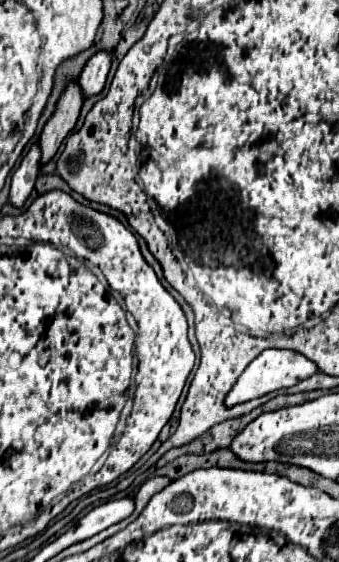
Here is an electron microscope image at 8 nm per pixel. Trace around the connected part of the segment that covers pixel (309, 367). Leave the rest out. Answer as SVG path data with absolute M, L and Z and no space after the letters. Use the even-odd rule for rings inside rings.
M271 348L271 350L263 350L247 368L245 372L237 378L237 382L233 384L233 388L229 390L229 394L225 396L223 404L227 408L235 406L235 404L241 404L241 402L247 402L247 400L253 400L253 398L261 398L269 392L275 392L279 388L289 388L289 386L295 386L297 382L301 382L303 378L311 376L317 372L317 366L303 358L301 354L295 354L293 350L277 350L277 348Z

